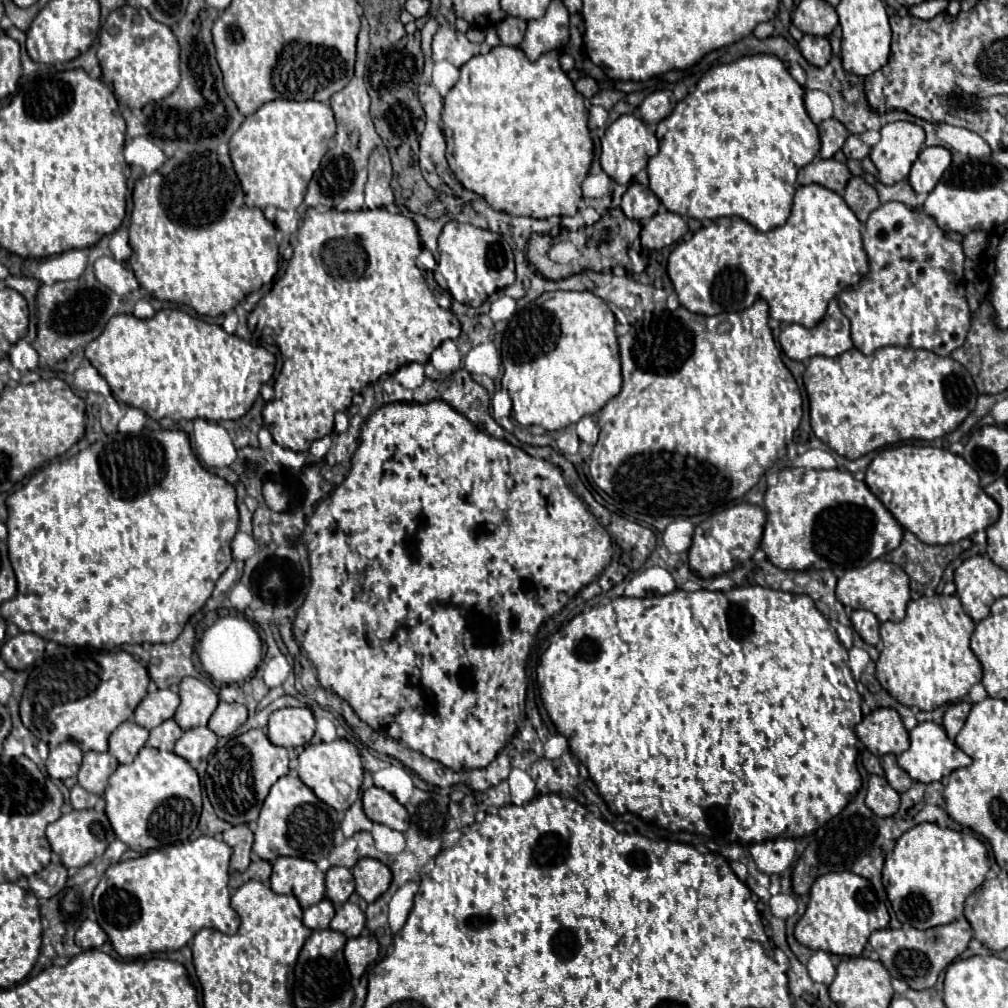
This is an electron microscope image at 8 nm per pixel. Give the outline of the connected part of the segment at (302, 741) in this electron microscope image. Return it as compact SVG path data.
M284 707L270 715L268 739L274 745L294 749L310 743L316 731L314 715L308 707Z

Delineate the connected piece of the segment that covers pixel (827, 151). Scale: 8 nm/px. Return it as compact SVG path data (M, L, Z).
M826 119L818 125L818 131L820 131L820 141L822 141L822 149L820 149L820 157L822 159L832 159L836 151L842 149L846 137L848 137L848 131L846 127L836 121L836 119Z

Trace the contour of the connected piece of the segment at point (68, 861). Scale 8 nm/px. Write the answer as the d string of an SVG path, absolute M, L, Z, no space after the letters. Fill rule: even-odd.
M94 809L72 811L68 815L62 815L58 821L46 827L46 837L48 837L52 851L60 855L64 867L84 867L92 863L116 839L106 813L98 813Z

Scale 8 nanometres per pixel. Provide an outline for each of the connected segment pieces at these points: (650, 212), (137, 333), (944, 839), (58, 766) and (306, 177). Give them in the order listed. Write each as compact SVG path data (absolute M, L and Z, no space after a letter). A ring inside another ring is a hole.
M630 183L628 191L624 193L622 197L622 211L626 217L634 219L634 221L648 221L650 217L654 217L654 213L658 211L660 207L660 201L658 197L650 191L650 187L646 185L640 185L640 183Z
M160 309L150 319L138 319L126 313L114 315L100 337L86 347L86 357L122 403L142 409L156 421L164 417L172 421L196 417L208 421L240 419L252 407L260 387L272 377L272 365L276 363L276 357L264 347L230 335L222 327L192 317L182 309Z
M920 823L908 829L896 841L894 851L887 854L882 882L902 925L930 929L952 923L962 915L966 897L982 885L988 869L988 851L972 833L942 829L936 823Z
M66 741L60 743L54 751L50 751L46 759L46 769L48 775L54 779L68 779L78 773L80 763L82 763L82 751L78 749L76 743Z
M274 99L264 103L256 113L248 115L240 129L230 139L230 157L234 163L234 171L240 179L240 185L246 195L248 207L268 207L274 205L278 209L296 209L304 201L306 187L320 167L320 161L328 149L328 141L336 135L334 111L328 103L322 101L286 101Z

